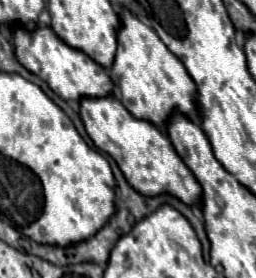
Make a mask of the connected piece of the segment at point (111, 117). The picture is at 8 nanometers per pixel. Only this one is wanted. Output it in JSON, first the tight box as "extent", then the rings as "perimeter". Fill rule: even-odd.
{"extent":[79,95,201,205],"perimeter":[[[113,95],[81,97],[79,115],[95,147],[109,153],[117,161],[119,169],[123,171],[125,179],[135,191],[143,195],[171,193],[187,205],[197,203],[201,199],[201,185],[197,183],[195,175],[181,161],[171,141],[163,135],[163,131],[155,123],[133,117]]]}

